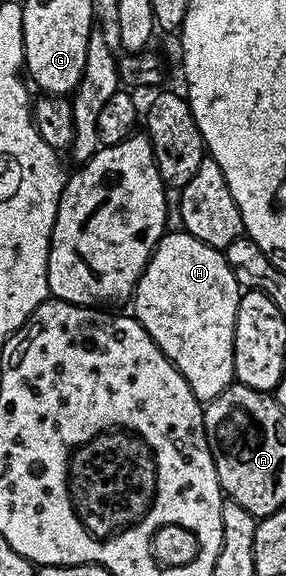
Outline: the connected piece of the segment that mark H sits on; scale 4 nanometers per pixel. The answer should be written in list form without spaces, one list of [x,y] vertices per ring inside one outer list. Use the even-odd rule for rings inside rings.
[[[184,232],[162,234],[133,291],[132,317],[179,368],[202,404],[234,385],[233,337],[242,293],[224,253]]]

